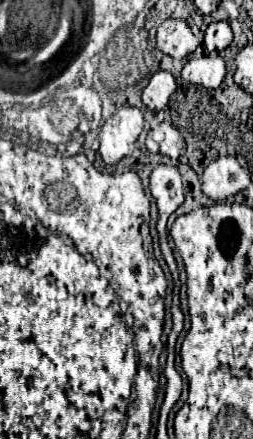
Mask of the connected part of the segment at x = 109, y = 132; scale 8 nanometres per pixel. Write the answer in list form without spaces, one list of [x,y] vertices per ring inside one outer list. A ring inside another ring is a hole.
[[[119,108],[99,132],[99,154],[105,164],[117,164],[121,158],[131,156],[137,136],[145,126],[144,112],[139,108]]]

